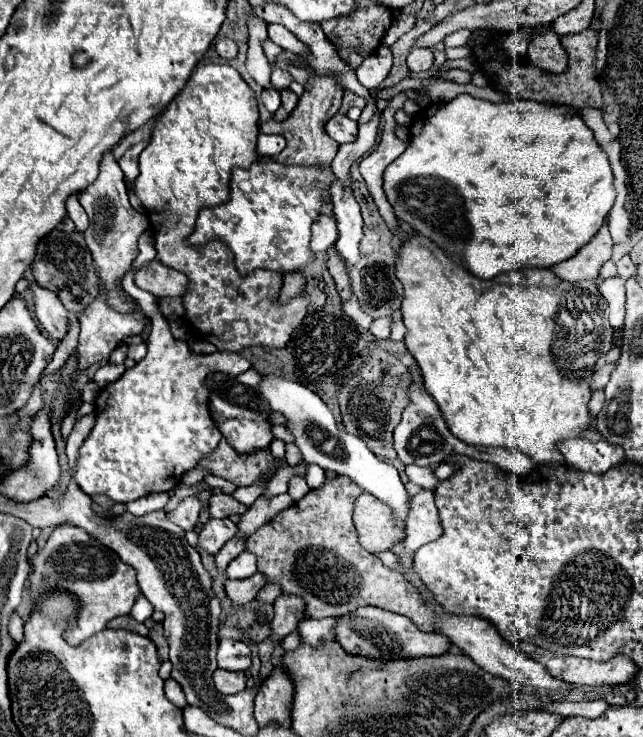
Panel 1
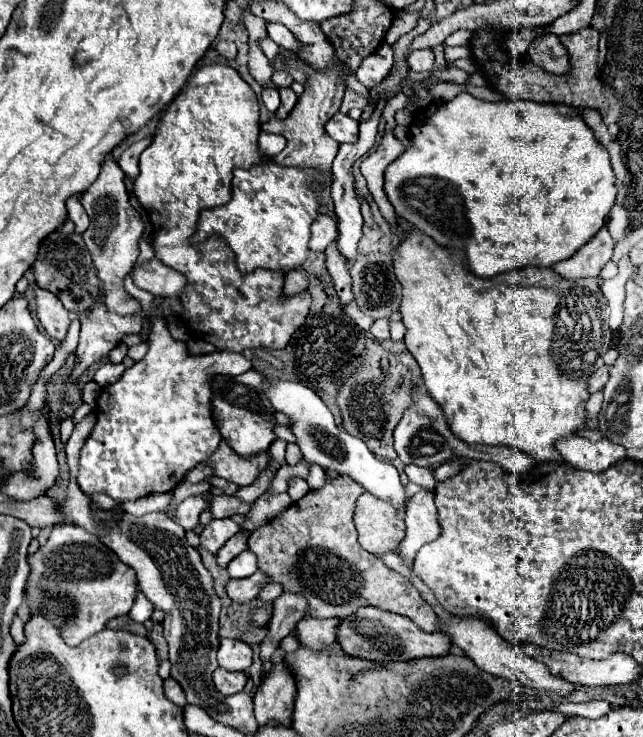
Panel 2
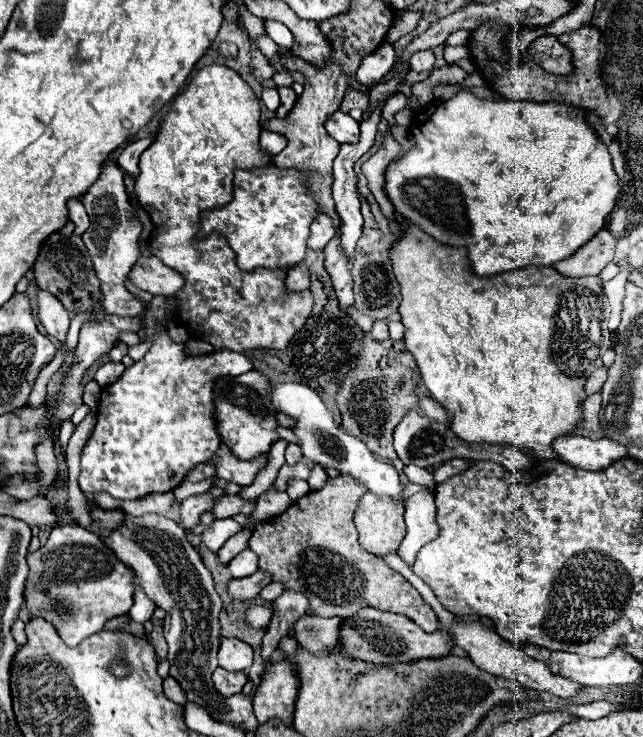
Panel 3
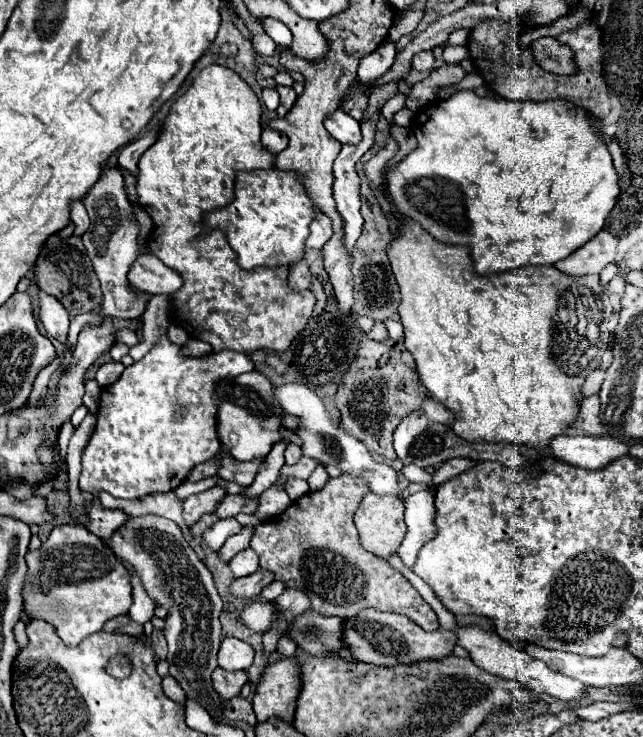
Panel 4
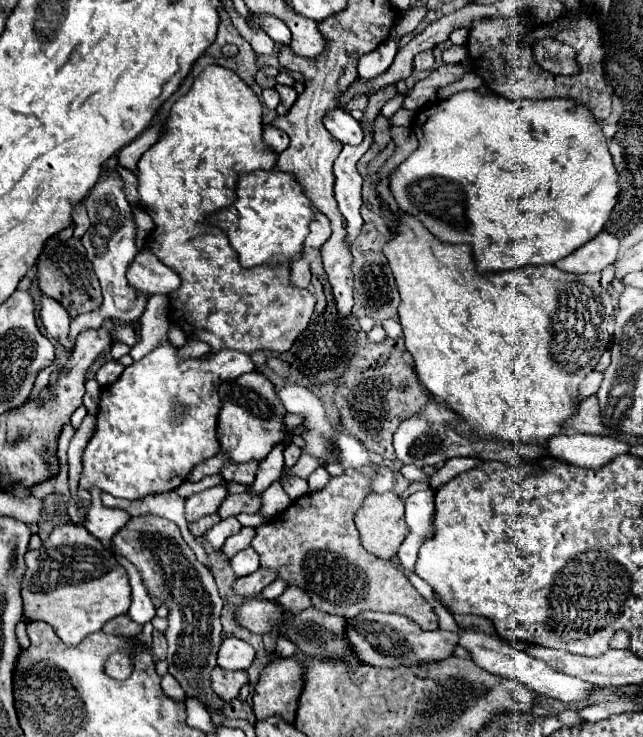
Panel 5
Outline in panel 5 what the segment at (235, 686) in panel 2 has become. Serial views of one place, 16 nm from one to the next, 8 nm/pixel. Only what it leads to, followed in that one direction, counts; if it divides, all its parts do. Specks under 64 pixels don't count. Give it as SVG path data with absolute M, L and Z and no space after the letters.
M222 668L212 670L212 688L222 700L236 698L246 682L248 682L248 674L244 670L238 672L228 672Z

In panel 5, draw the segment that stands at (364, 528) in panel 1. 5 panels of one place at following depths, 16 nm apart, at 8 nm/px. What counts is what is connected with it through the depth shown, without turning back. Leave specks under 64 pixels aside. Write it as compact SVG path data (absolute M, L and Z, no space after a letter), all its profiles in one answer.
M368 494L364 498L364 504L356 512L356 528L360 532L360 542L362 546L372 552L378 558L388 560L398 552L398 546L408 534L408 526L404 522L404 500L394 494Z

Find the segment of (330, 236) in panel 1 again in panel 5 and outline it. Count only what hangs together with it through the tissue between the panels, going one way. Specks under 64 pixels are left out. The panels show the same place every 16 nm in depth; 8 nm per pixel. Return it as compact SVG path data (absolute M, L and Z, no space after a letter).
M316 212L314 220L310 222L310 234L306 238L306 248L316 248L320 250L324 246L324 242L328 240L328 236L332 236L332 228L330 228L330 220L322 214Z

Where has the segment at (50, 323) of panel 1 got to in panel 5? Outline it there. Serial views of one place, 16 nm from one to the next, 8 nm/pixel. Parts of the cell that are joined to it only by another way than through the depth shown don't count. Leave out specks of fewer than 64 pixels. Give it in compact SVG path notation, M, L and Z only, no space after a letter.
M40 294L40 320L48 332L48 336L56 338L66 350L72 350L72 344L68 340L68 328L70 328L70 316L64 310L58 300L52 300L46 294Z

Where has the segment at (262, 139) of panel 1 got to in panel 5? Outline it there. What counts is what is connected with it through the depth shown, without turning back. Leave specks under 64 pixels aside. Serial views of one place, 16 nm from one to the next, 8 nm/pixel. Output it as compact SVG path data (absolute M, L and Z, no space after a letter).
M264 126L264 144L272 150L272 152L276 152L276 154L280 154L284 148L288 148L288 136L282 132L282 130L276 130L276 128L272 128L272 126Z

